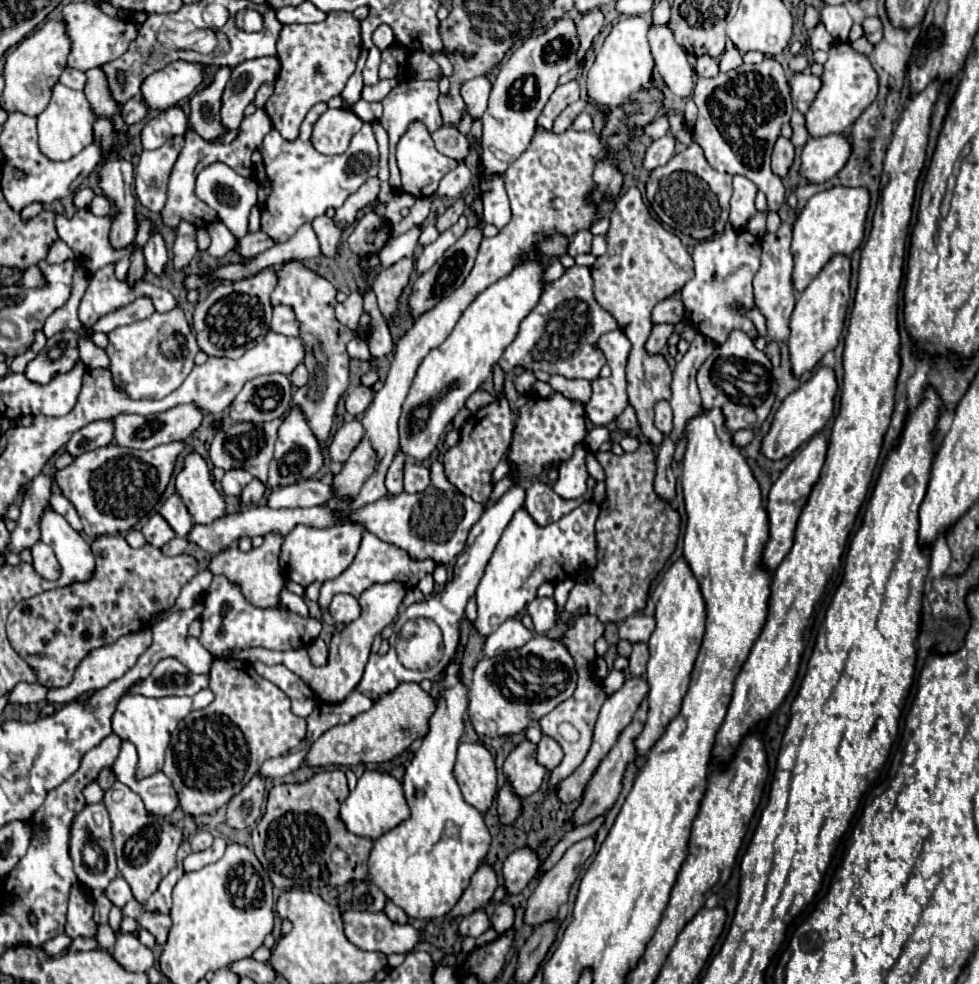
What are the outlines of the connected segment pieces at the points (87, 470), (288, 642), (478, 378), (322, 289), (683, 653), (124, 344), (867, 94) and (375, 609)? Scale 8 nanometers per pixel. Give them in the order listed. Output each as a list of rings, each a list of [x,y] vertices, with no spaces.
[[[180,441],[158,445],[148,451],[118,449],[118,445],[112,443],[82,453],[68,467],[58,469],[54,481],[62,495],[76,507],[86,535],[126,535],[142,517],[150,515],[152,507],[160,501],[174,471],[174,461],[182,449],[184,443]]]
[[[216,575],[212,579],[212,585],[204,597],[204,611],[200,615],[202,633],[198,641],[202,647],[206,647],[214,657],[224,655],[228,649],[250,649],[250,647],[264,647],[272,651],[288,651],[306,647],[312,643],[312,639],[318,637],[322,631],[322,623],[308,617],[300,617],[296,613],[290,613],[286,609],[260,609],[250,605],[238,585],[230,585],[230,581],[222,575]]]
[[[524,261],[508,277],[486,287],[462,313],[452,333],[446,341],[434,351],[430,351],[414,377],[410,393],[402,405],[402,417],[398,421],[400,429],[400,451],[406,457],[424,461],[436,449],[440,435],[464,407],[466,399],[486,381],[492,373],[494,363],[502,357],[506,345],[514,341],[520,321],[534,309],[538,303],[544,281],[540,279],[544,263]]]
[[[296,261],[296,267],[286,267],[286,275],[280,275],[280,293],[272,293],[272,305],[288,305],[294,309],[298,327],[300,327],[300,341],[304,343],[306,355],[304,365],[310,373],[308,383],[304,387],[298,387],[294,393],[294,405],[298,405],[318,437],[318,441],[324,445],[328,439],[336,403],[342,397],[342,393],[348,387],[348,353],[346,343],[354,337],[350,329],[346,329],[336,317],[336,287],[310,267],[306,267],[302,261]]]
[[[680,557],[662,577],[658,587],[652,593],[652,601],[656,605],[656,629],[648,641],[648,669],[646,669],[646,683],[648,683],[648,717],[644,721],[644,727],[640,735],[634,739],[636,759],[644,759],[652,745],[664,735],[666,725],[678,715],[682,699],[688,691],[690,673],[694,667],[694,661],[698,657],[698,649],[702,645],[704,635],[704,619],[706,609],[700,593],[700,585],[690,573],[690,567]]]
[[[182,309],[170,313],[154,313],[138,323],[118,327],[108,333],[106,355],[110,357],[110,373],[114,387],[132,399],[162,399],[182,385],[186,373],[194,367],[194,357],[200,351]]]
[[[850,43],[832,45],[820,79],[822,79],[822,87],[804,115],[810,137],[842,133],[860,117],[860,113],[866,109],[866,105],[870,105],[870,101],[874,101],[878,93],[878,75],[874,73],[874,69],[870,69],[868,57],[856,53],[850,47]]]
[[[390,581],[390,583],[376,583],[372,587],[368,587],[362,595],[360,595],[360,607],[362,607],[362,615],[352,621],[350,625],[346,625],[340,633],[336,633],[330,641],[330,655],[328,655],[328,663],[324,667],[314,667],[308,659],[308,653],[304,649],[304,675],[300,675],[306,685],[310,685],[310,689],[316,693],[318,699],[322,699],[324,703],[334,703],[334,701],[344,701],[360,683],[368,655],[370,655],[370,647],[374,637],[390,623],[394,623],[400,603],[406,595],[406,587],[398,585],[398,581]]]

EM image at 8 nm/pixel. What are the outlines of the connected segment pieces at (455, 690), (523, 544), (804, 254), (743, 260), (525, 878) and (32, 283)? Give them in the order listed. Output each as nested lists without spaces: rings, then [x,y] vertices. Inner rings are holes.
[[[458,643],[454,659],[442,675],[428,733],[402,779],[412,815],[374,841],[368,861],[372,883],[414,919],[444,917],[468,887],[472,873],[480,867],[490,847],[490,833],[482,815],[472,805],[466,805],[452,775],[458,739],[464,731],[464,711],[468,707],[468,689],[458,675],[462,657],[464,647]]]
[[[592,501],[582,503],[572,513],[544,527],[536,525],[536,521],[524,507],[518,509],[510,519],[508,527],[504,529],[476,589],[478,619],[474,625],[478,633],[486,637],[486,633],[494,633],[494,629],[498,629],[502,621],[524,611],[528,601],[536,597],[536,589],[542,583],[560,583],[568,577],[574,579],[584,569],[594,569],[596,519],[598,519],[598,505]]]
[[[832,187],[828,191],[816,193],[806,203],[806,207],[796,217],[792,227],[790,251],[794,257],[794,273],[792,273],[794,291],[802,293],[834,255],[850,257],[852,251],[860,247],[864,239],[864,223],[866,223],[868,205],[870,205],[870,195],[862,187],[858,189]]]
[[[724,229],[718,237],[698,241],[692,259],[696,265],[696,275],[680,291],[680,301],[684,305],[684,319],[692,323],[702,335],[722,345],[730,329],[742,329],[750,337],[756,335],[754,323],[738,313],[738,307],[754,307],[752,297],[752,277],[760,265],[760,241],[746,229]]]
[[[522,847],[508,855],[502,865],[502,885],[508,895],[520,893],[538,871],[538,855],[530,847]]]
[[[30,267],[26,269],[24,273],[24,279],[22,279],[22,285],[24,287],[42,287],[44,285],[44,275],[38,267]]]

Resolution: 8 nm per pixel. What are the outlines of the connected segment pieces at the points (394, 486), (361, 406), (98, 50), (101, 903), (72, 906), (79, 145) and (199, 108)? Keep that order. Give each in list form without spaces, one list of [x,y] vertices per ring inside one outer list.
[[[398,453],[386,473],[386,489],[388,489],[388,497],[396,497],[400,495],[404,489],[402,489],[402,465],[404,465],[404,459],[402,453]]]
[[[364,385],[356,387],[346,397],[346,411],[354,417],[360,417],[368,409],[368,405],[372,403],[372,395],[374,395],[372,387],[364,387]]]
[[[76,1],[66,3],[62,7],[62,21],[66,27],[66,35],[72,41],[72,47],[68,53],[68,67],[80,69],[80,71],[118,59],[128,49],[128,43],[136,37],[134,21],[112,19],[90,3],[76,3]]]
[[[100,895],[100,897],[94,901],[94,921],[96,921],[98,925],[108,923],[108,911],[110,911],[110,907],[112,907],[112,903],[108,901],[106,895]]]
[[[74,883],[70,889],[68,901],[68,921],[66,921],[66,935],[68,937],[94,937],[98,925],[92,921],[92,899],[82,889],[80,883]]]
[[[56,83],[48,107],[38,115],[40,151],[52,161],[66,161],[74,157],[74,153],[80,153],[86,145],[94,141],[92,123],[94,113],[90,113],[90,105],[86,105],[86,97],[82,97],[82,91],[74,91],[64,87],[62,83]]]
[[[220,67],[214,73],[214,79],[208,87],[196,91],[190,99],[190,125],[192,129],[206,141],[216,139],[218,135],[224,133],[222,123],[218,121],[220,113],[220,97],[216,97],[216,91],[224,91],[226,81],[230,79],[230,67]]]

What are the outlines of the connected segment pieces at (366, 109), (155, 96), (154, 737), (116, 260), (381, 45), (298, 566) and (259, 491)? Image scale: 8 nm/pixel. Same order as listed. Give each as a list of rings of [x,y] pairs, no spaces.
[[[360,99],[352,111],[362,119],[362,121],[378,121],[382,117],[382,105],[380,103],[368,103],[364,99]]]
[[[174,61],[142,81],[140,85],[142,101],[152,111],[168,109],[170,105],[176,105],[180,99],[190,97],[202,83],[202,77],[204,65]]]
[[[202,689],[192,697],[144,697],[144,695],[124,695],[116,711],[112,715],[112,733],[118,735],[122,741],[130,741],[136,745],[140,761],[138,761],[138,777],[146,777],[150,773],[156,773],[162,769],[164,751],[170,743],[170,735],[176,729],[176,725],[194,709],[204,709],[210,705],[214,695],[210,689]]]
[[[88,209],[76,211],[72,219],[66,219],[64,215],[56,215],[56,231],[58,231],[58,237],[68,243],[68,247],[76,255],[76,261],[88,273],[94,273],[94,271],[102,269],[104,265],[114,263],[114,275],[116,275],[116,279],[124,281],[126,269],[128,269],[130,263],[128,263],[128,257],[124,253],[118,253],[116,249],[110,249],[110,241],[108,241],[110,225],[112,225],[112,217],[94,217]]]
[[[380,25],[374,33],[372,33],[372,41],[378,49],[386,49],[386,45],[394,43],[394,33],[388,25]]]
[[[338,523],[328,529],[310,529],[306,525],[294,527],[282,541],[280,569],[288,581],[300,583],[302,587],[318,581],[330,581],[338,577],[354,559],[362,537],[362,527],[354,523]]]
[[[252,479],[252,481],[244,487],[240,499],[242,499],[244,505],[256,505],[256,503],[262,501],[264,493],[266,493],[266,485],[262,485],[260,479]]]

